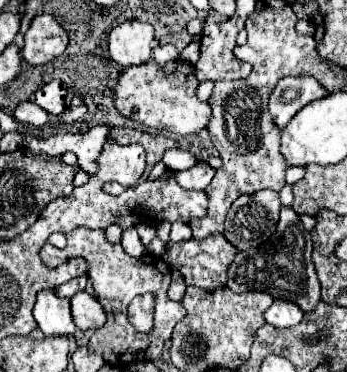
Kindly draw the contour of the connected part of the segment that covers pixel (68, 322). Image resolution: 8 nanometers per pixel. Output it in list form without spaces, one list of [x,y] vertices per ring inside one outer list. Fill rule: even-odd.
[[[53,289],[39,291],[33,317],[47,337],[71,337],[77,331],[71,303],[67,299],[59,299]]]

